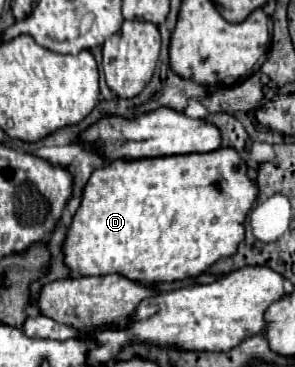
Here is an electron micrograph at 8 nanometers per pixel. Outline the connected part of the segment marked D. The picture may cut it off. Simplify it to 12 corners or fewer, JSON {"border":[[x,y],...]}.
{"border":[[233,148],[113,160],[65,240],[73,276],[197,278],[257,200]]}

